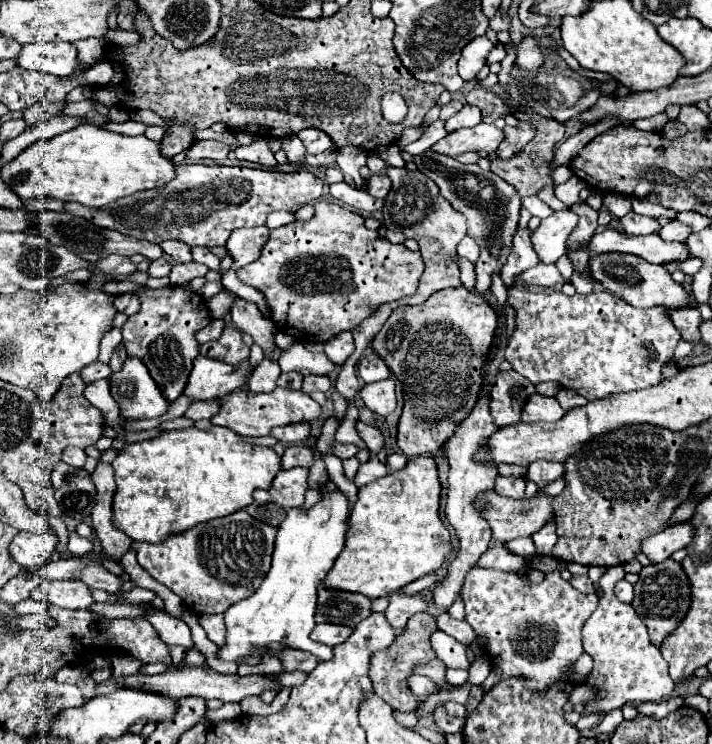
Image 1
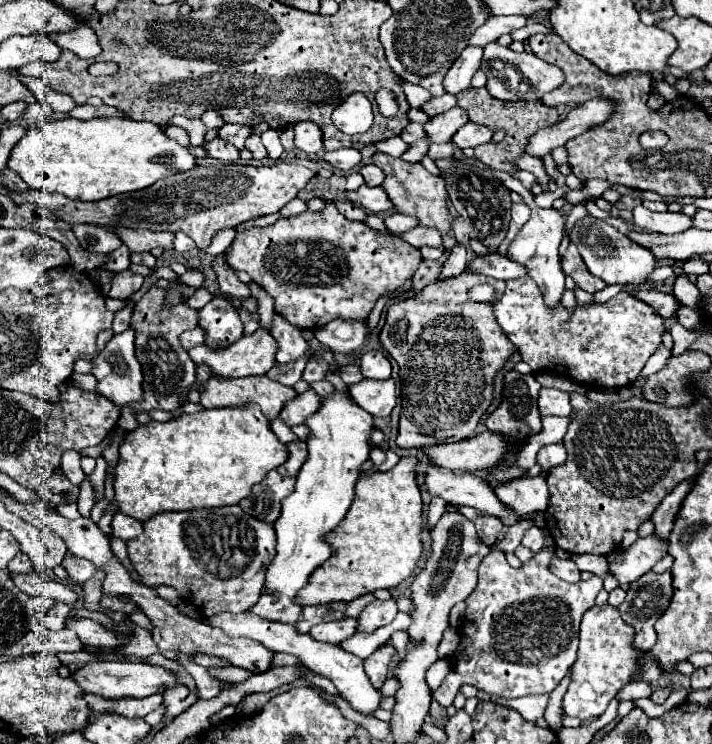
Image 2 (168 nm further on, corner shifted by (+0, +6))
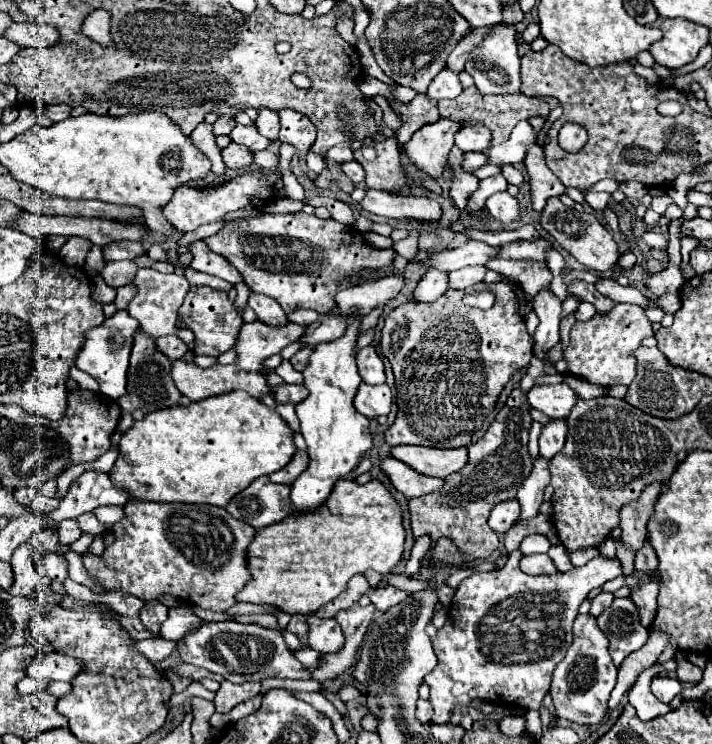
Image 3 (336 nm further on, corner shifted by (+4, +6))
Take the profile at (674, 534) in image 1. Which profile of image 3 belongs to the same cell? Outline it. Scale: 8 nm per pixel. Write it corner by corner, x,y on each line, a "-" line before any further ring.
513,551
503,569
473,573
457,587
453,605
449,609
449,619
437,631
437,637
431,639
433,651
439,659
437,667
425,677
425,683
431,689
429,703
435,709
431,723
437,725
449,723
455,707
467,707
473,699
497,705
539,709
543,697
549,691
553,669
565,657
571,645
571,627
577,617
579,605
583,603
583,599
591,589
601,587
605,581
621,575
621,563
617,559
607,559
599,555
591,559
587,565
575,567
567,573
557,571
553,575
531,577
519,569
519,557
521,553

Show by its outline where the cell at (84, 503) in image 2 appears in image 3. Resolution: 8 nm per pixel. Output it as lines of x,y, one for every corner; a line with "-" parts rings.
76,519
62,521
57,528
58,535
60,536
59,542
65,545
71,545
77,541
82,534

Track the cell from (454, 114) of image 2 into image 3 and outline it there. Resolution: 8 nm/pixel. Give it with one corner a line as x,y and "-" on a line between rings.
439,119
431,125
423,125
401,149
409,161
429,177
437,179
447,167
447,155
455,145
455,133
461,129
451,119

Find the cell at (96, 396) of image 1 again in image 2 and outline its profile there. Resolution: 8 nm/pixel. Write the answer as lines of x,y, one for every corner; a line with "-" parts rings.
73,373
71,375
71,383
79,389
85,389
85,391
97,391
97,379
93,375
79,375
79,373

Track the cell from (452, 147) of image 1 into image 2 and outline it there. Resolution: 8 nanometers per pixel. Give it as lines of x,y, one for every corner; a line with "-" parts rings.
473,121
465,123
455,135
453,135
453,143
459,145
461,149
467,149
467,147
477,147
477,145
483,145
487,141
491,141
493,137
493,131
487,127
487,125
477,125

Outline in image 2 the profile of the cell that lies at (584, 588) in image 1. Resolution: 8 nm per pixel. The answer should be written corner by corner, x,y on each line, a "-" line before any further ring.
555,557
555,561
551,563
551,571
557,577
561,577
563,581
567,581
567,583
577,583
581,579
581,571
579,571
579,567
571,559
563,561
563,559

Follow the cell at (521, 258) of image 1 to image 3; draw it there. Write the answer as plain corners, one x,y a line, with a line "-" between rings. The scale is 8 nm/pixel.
507,191
491,195
487,199
487,211
501,223
513,223
519,219
519,203

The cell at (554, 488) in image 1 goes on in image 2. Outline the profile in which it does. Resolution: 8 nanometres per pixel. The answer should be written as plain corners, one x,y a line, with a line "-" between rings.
543,473
537,477
521,477
497,483
493,489
505,505
511,505
511,509
523,515
533,511
545,511
549,505
547,477

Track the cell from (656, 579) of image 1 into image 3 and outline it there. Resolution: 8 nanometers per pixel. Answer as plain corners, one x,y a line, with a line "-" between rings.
629,597
615,599
611,607
597,617
597,627
609,639
609,653
615,667
619,667
629,653
641,649
649,637
647,629
639,623
637,607

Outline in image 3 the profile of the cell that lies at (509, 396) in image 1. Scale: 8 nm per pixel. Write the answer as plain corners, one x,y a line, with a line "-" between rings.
517,385
509,395
505,407
497,413
485,437
469,447
467,465
443,479
443,491
439,491
437,495
429,493
409,499
409,523
413,539
419,539
423,535
431,537
431,547
421,559
421,567
433,565
433,547
441,537
451,539
451,543
459,549
463,563
471,563
475,559
489,559
493,551
497,551
497,533
491,533
487,517
497,503
515,499
519,485
527,479
527,473
531,473
533,461
527,449
529,427
529,407

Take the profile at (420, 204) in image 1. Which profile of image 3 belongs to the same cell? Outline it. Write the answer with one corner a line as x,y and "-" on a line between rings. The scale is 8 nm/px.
389,137
383,139
381,143
371,141
355,149
353,157
365,169
365,183
369,189
401,193
405,175
397,147
399,143
395,141
395,137

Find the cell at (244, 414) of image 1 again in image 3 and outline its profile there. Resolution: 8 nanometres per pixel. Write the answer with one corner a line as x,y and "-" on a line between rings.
177,359
171,365
171,379
173,379
175,387
181,391
181,395
189,397
191,401
201,401
201,399
207,399
207,397
213,397
213,395
221,395
221,393
235,391
235,389
243,389
243,391
247,391
249,395
253,395
257,399
263,393
269,393
271,391
263,373
243,371
237,365
219,365
219,363
215,363
215,365
207,367
207,369
203,369
197,363
189,363
189,361

